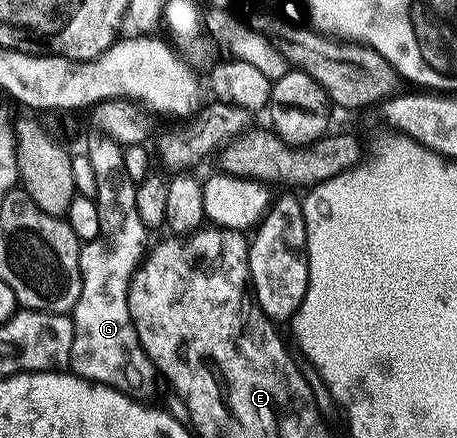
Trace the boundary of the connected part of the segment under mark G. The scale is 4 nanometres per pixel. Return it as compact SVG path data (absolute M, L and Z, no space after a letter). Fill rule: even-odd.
M97 134L97 137L89 144L87 155L91 162L91 170L95 170L98 236L90 244L86 243L81 250L81 289L79 302L75 302L71 313L73 341L68 367L72 375L82 376L84 380L91 380L94 384L106 384L112 388L118 388L126 396L147 398L145 396L152 394L157 380L159 384L159 373L143 350L133 329L129 313L129 283L133 281L133 275L141 267L143 257L146 255L147 230L139 218L137 209L138 185L127 174L125 148L109 135Z

